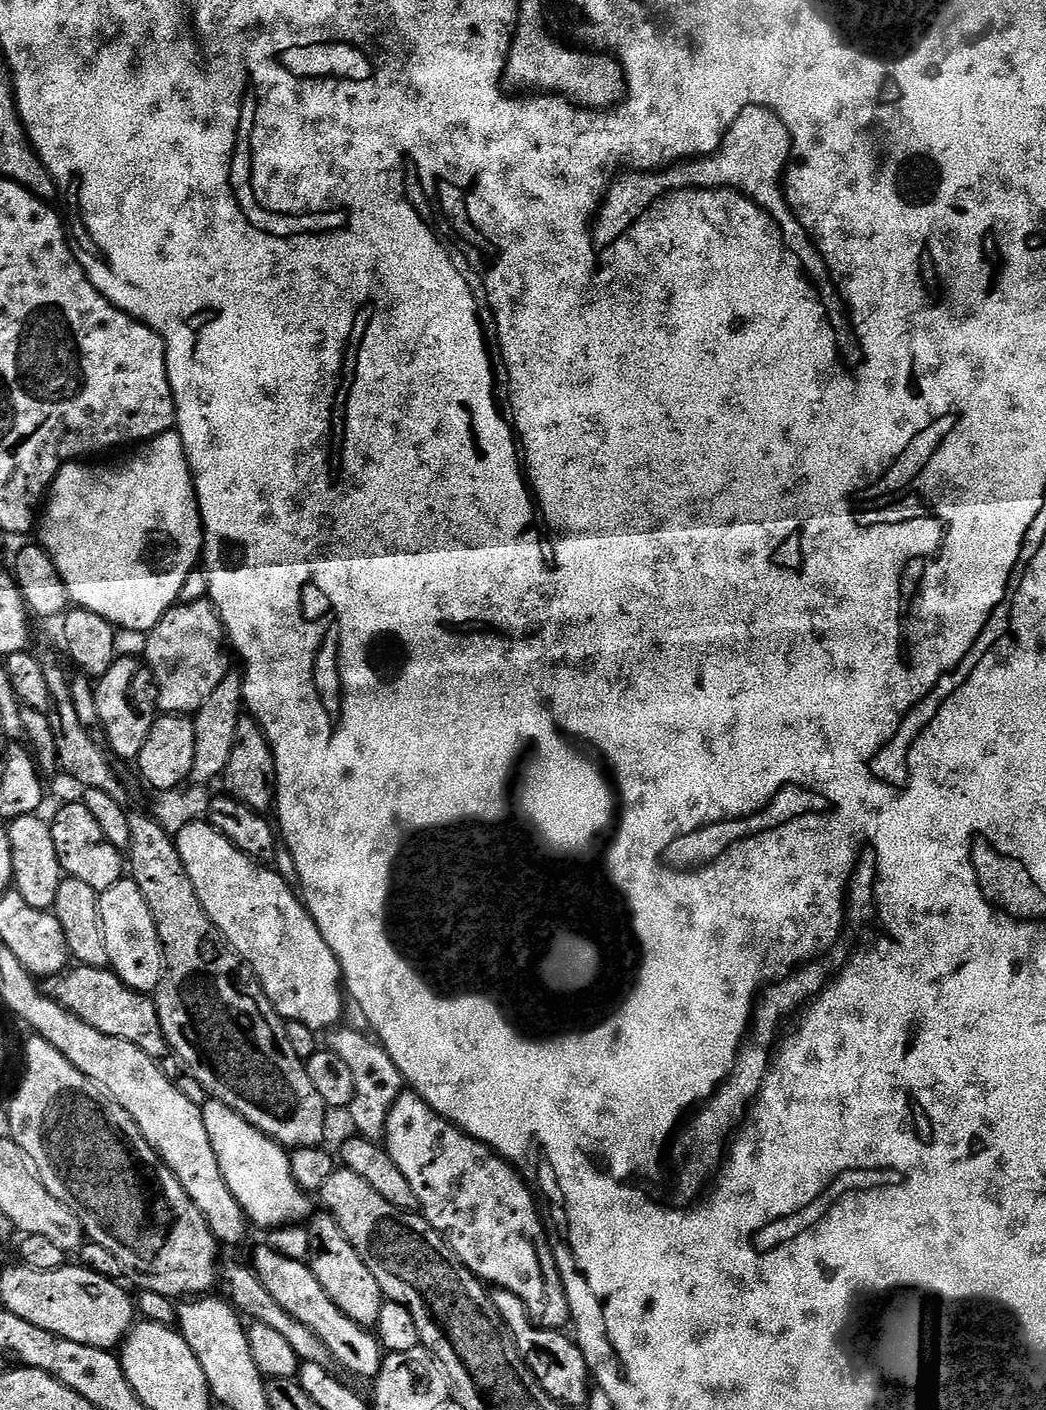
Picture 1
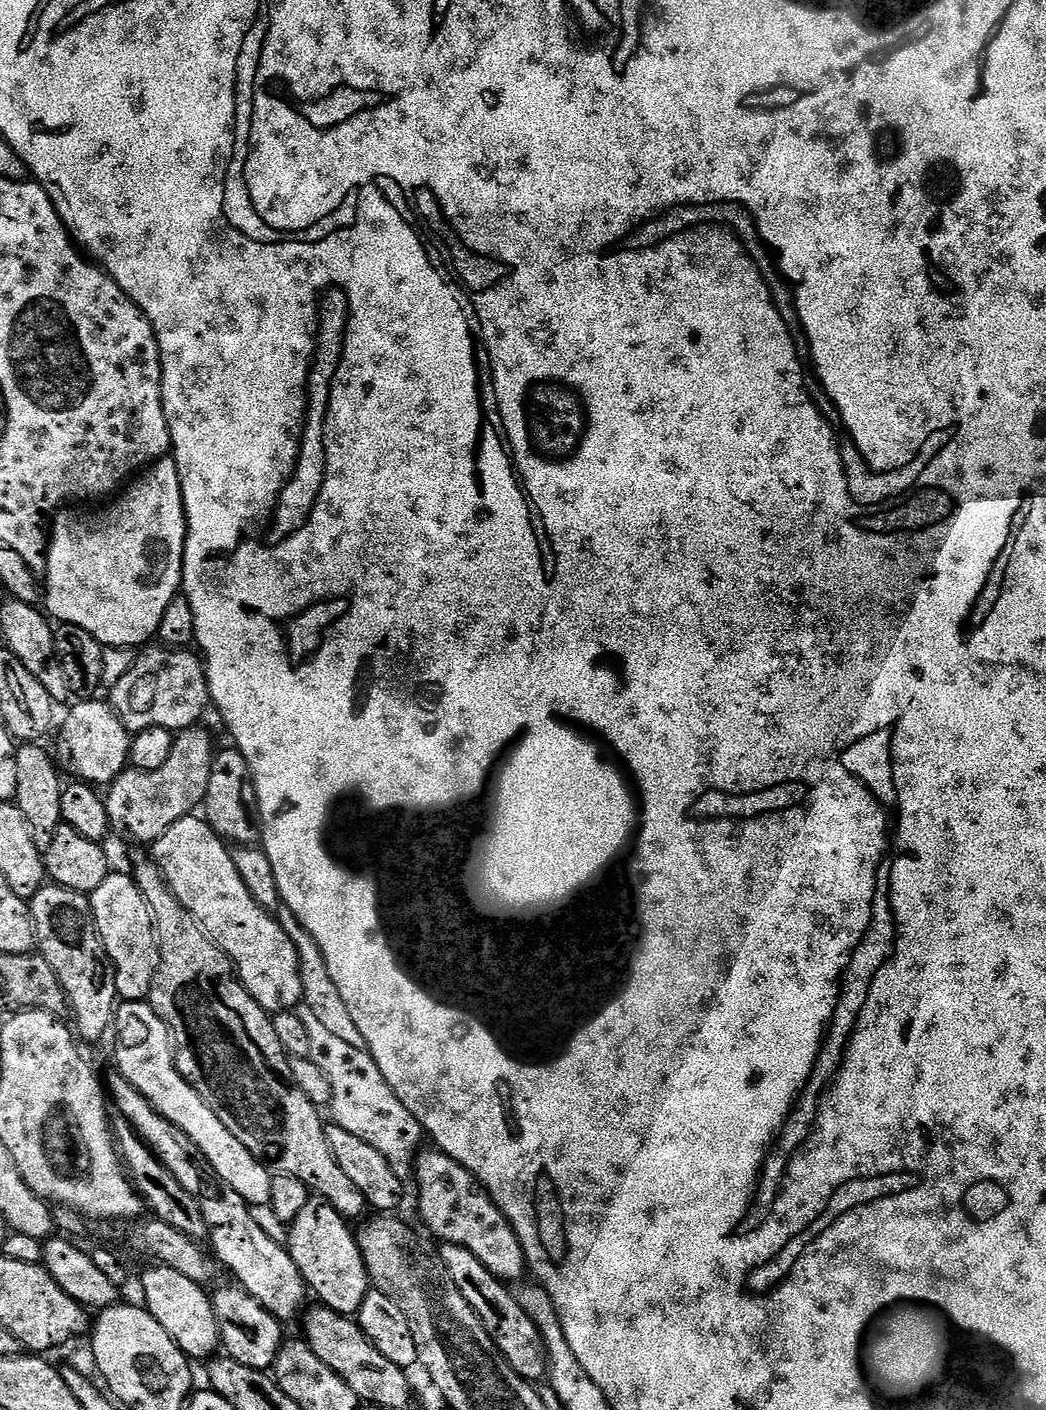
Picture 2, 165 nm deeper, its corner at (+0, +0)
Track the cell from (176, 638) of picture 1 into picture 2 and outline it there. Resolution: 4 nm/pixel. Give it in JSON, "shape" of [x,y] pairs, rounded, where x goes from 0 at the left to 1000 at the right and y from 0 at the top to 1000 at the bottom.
{"shape":[[[139,459],[124,475],[120,475],[120,478],[117,478],[117,481],[106,486],[105,499],[124,521],[144,516],[158,516],[165,521],[171,521],[178,516],[190,514],[195,504],[201,502],[195,470],[184,461],[145,459]]]}

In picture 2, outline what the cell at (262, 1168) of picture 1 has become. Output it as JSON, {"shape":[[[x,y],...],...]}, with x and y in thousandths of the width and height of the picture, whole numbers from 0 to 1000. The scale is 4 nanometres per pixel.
{"shape":[[[119,711],[112,714],[109,721],[109,735],[111,732],[111,755],[114,762],[117,762],[135,776],[142,780],[144,783],[160,793],[163,797],[173,800],[183,809],[193,816],[193,818],[201,824],[204,832],[213,839],[219,840],[239,855],[243,854],[255,854],[259,850],[259,837],[261,832],[253,828],[249,823],[208,796],[208,790],[201,787],[201,784],[189,775],[185,774],[174,765],[174,762],[168,757],[168,750],[164,748],[164,736],[161,733],[161,728],[151,722],[151,719],[141,711]]]}

